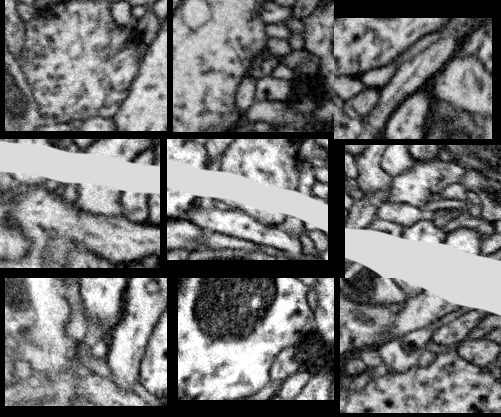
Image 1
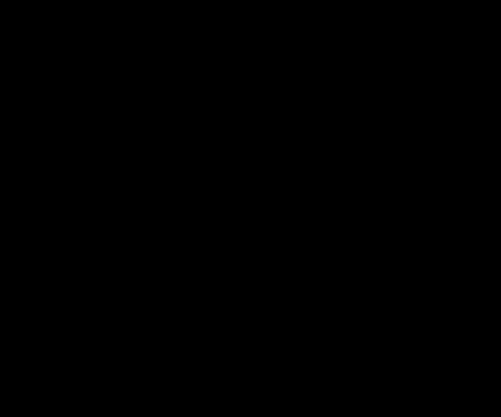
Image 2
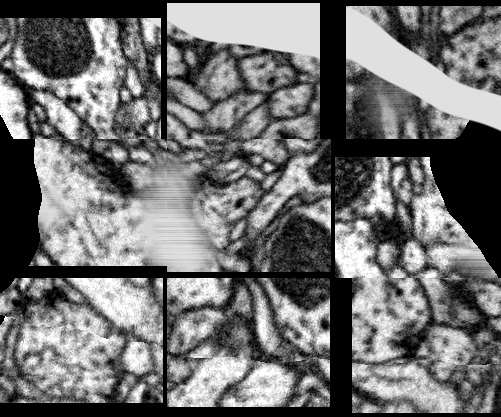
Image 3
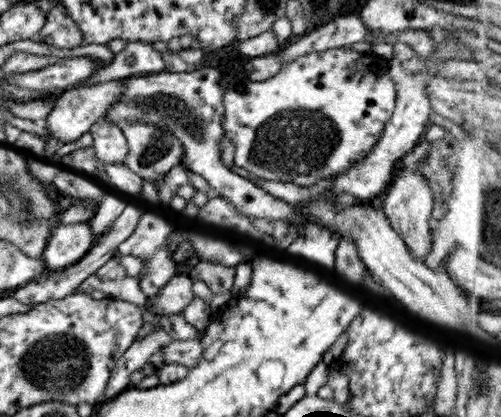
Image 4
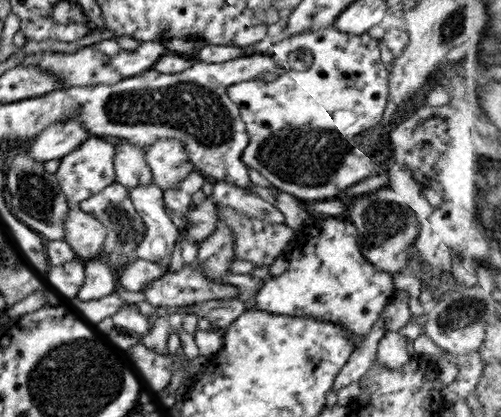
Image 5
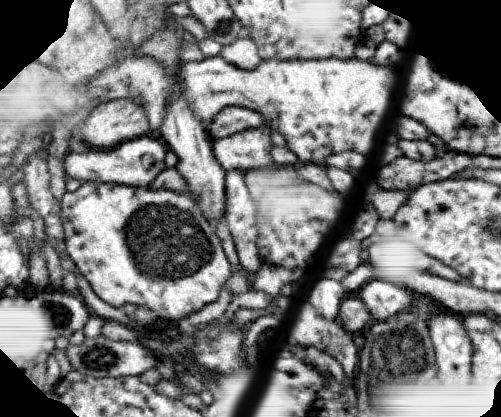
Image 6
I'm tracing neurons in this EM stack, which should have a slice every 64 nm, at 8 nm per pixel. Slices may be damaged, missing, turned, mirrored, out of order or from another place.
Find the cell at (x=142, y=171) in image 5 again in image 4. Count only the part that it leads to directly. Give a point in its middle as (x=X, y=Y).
(x=109, y=145)

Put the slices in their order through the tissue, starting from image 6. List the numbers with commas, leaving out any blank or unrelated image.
6, 1, 4, 3, 5

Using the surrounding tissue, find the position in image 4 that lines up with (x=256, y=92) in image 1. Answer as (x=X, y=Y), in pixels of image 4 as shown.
(x=235, y=276)

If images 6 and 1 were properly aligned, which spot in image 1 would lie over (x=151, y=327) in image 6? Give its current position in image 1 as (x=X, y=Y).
(x=301, y=358)

